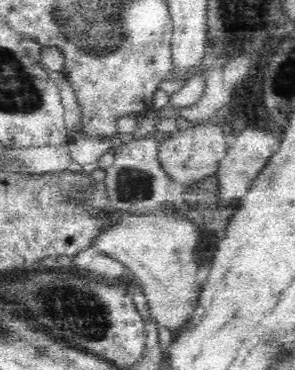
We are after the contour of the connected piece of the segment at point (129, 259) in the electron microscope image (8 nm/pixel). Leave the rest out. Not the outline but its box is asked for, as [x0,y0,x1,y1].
[64,175,203,340]

